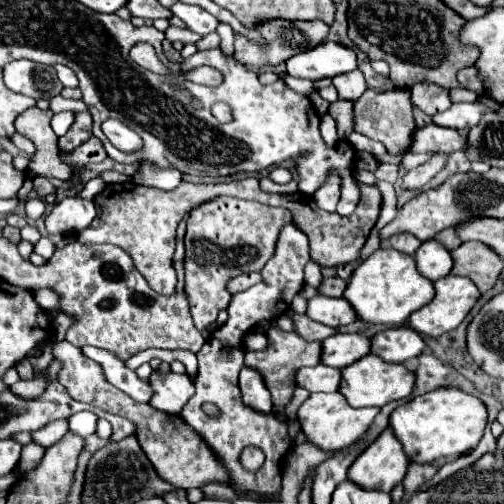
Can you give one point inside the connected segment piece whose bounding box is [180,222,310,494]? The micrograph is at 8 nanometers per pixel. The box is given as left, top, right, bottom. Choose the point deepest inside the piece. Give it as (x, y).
(219, 360)

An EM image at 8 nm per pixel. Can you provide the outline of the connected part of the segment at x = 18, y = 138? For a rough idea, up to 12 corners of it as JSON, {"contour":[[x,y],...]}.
{"contour":[[14,134],[10,140],[16,148],[34,156],[34,144],[22,134]]}

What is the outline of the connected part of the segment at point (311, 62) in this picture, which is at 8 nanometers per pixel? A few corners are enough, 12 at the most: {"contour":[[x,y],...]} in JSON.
{"contour":[[338,42],[286,60],[290,76],[334,78],[356,70],[356,52]]}

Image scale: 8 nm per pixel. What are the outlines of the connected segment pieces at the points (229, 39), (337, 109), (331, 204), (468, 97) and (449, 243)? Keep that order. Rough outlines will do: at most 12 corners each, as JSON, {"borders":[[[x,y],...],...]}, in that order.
{"borders":[[[218,24],[224,54],[234,54],[234,32],[230,24]],[[336,100],[330,114],[338,124],[338,138],[352,132],[352,102]],[[330,172],[316,190],[314,202],[326,212],[336,212],[340,176]],[[467,89],[450,90],[452,103],[476,101],[476,94]],[[452,228],[438,236],[448,250],[454,250],[462,244]]]}

